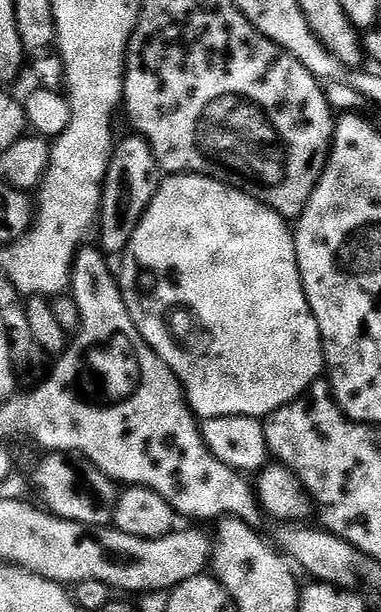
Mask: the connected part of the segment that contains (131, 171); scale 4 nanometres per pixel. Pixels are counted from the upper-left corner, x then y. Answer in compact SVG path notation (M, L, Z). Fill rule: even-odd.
M129 135L117 142L114 146L114 154L110 160L108 167L108 175L104 179L104 187L102 188L102 211L96 222L96 237L100 242L100 248L107 255L121 255L125 253L126 248L130 246L130 242L134 240L136 235L136 227L140 227L140 223L144 219L144 215L148 211L148 207L152 203L152 199L158 193L160 184L160 170L158 160L154 154L154 149L150 146L149 141L145 141L137 135Z

